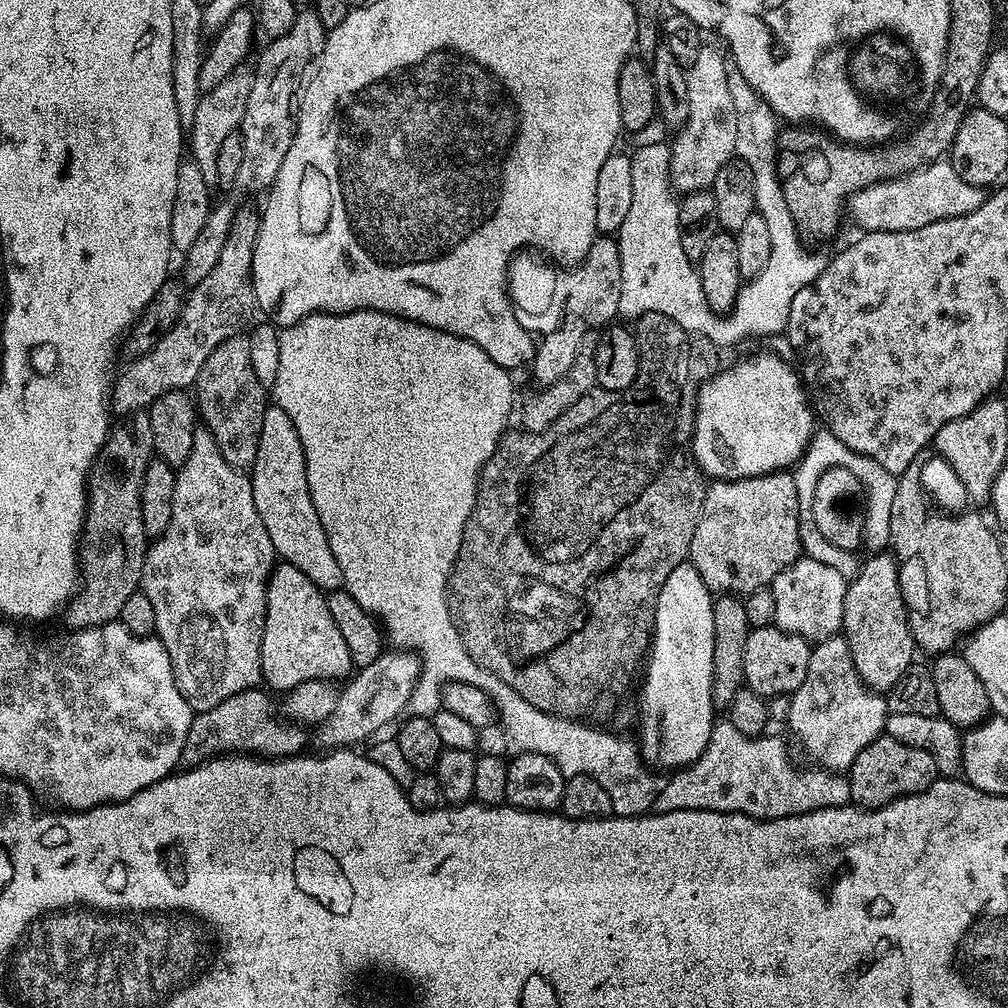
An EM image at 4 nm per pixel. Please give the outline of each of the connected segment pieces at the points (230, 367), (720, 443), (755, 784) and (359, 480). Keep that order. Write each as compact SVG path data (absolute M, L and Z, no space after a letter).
M237 334L226 338L206 362L202 362L202 370L198 374L194 385L194 399L198 409L199 419L203 427L214 438L222 458L230 466L241 470L251 469L255 462L255 455L258 454L259 436L262 434L262 418L266 407L266 388L260 385L260 376L252 365L252 344L244 337L244 334Z
M760 354L748 360L744 360L728 370L721 369L711 379L704 381L697 389L695 430L692 432L692 455L699 465L701 471L709 479L715 480L741 480L742 478L764 476L766 473L775 471L785 471L791 469L799 463L801 457L804 456L805 450L809 446L816 433L816 415L813 410L807 391L805 390L803 381L799 373L792 369L780 358L772 354Z
M726 718L713 723L706 750L687 768L673 771L669 775L672 777L663 781L656 796L655 811L737 812L755 820L773 820L853 803L847 775L819 766L796 769L783 738L772 735L747 736Z
M313 312L297 324L283 329L280 345L276 348L276 377L270 384L274 404L286 411L290 422L298 430L302 449L305 451L306 482L310 498L321 519L322 529L329 539L338 568L344 579L343 591L348 592L358 606L382 621L387 639L397 649L419 653L421 648L432 648L432 640L440 640L438 632L452 625L448 605L448 579L456 557L460 555L464 527L476 505L476 489L480 486L480 471L500 445L500 438L509 427L508 415L512 412L512 380L509 369L498 366L482 346L474 346L466 338L446 334L437 328L392 316L389 312Z

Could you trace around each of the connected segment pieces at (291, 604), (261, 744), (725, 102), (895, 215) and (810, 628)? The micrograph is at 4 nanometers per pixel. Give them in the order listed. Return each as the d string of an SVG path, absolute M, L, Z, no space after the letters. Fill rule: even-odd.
M277 563L268 579L266 594L266 618L260 651L263 683L269 689L277 688L280 694L286 694L302 682L343 681L353 668L350 650L346 650L346 641L338 631L334 618L330 618L327 595L297 566Z
M260 686L247 688L226 698L226 702L218 702L218 706L210 706L210 710L195 713L190 722L190 734L186 734L180 764L206 764L221 754L251 754L261 758L301 755L307 749L304 747L308 740L310 744L309 729L281 715L277 701L275 704L267 694Z
M711 46L700 48L698 59L686 68L689 116L675 133L676 141L670 144L672 187L680 194L711 189L714 178L718 178L718 170L722 170L722 166L726 166L726 162L736 156L738 118L734 118L734 101L730 98L728 85L730 64L725 53L721 52Z
M941 158L915 172L866 186L852 197L850 216L852 212L852 220L860 227L861 233L922 230L922 226L930 226L930 222L942 222L978 210L978 206L984 204L985 195L985 189L962 182L958 170L954 170L947 159Z
M804 554L782 574L778 574L770 585L774 594L775 627L783 632L798 634L809 642L819 642L837 635L844 626L844 603L849 581L838 570L818 562L815 555Z

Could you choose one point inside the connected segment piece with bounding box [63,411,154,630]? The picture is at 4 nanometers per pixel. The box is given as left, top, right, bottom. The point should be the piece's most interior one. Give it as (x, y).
(114, 542)

